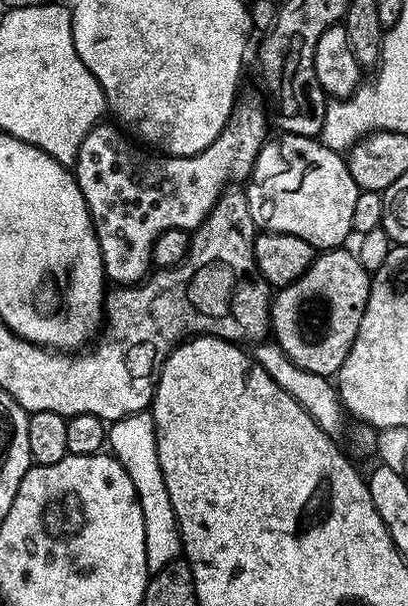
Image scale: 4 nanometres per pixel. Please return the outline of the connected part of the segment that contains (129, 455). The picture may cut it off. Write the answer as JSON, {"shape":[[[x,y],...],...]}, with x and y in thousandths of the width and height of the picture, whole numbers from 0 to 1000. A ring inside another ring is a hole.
{"shape":[[[373,680],[311,685],[301,691],[275,696],[262,708],[262,734],[275,752],[284,754],[289,764],[306,772],[311,784],[321,784],[321,797],[331,797],[341,837],[350,843],[360,936],[368,947],[385,946],[400,936],[409,936],[409,929],[436,924],[446,917],[449,901],[429,837],[419,837],[419,817],[409,817],[409,797],[400,792],[397,771],[390,769]]]}

